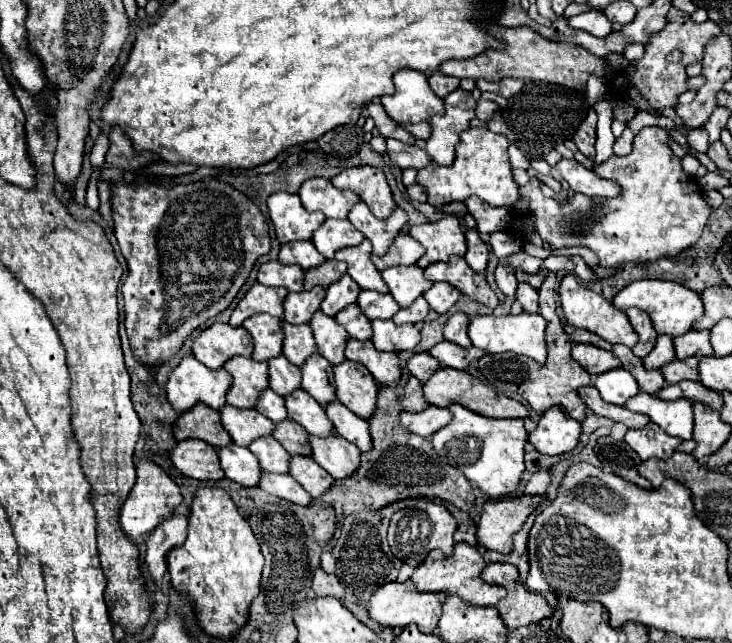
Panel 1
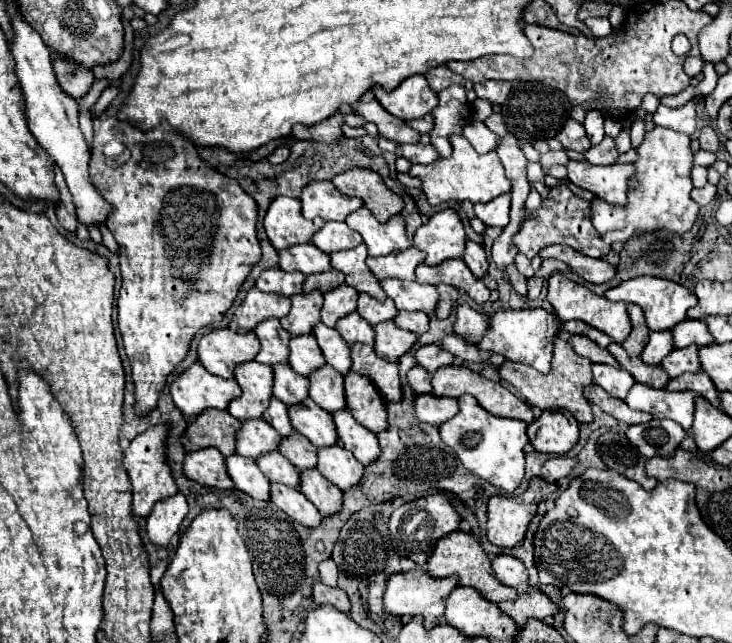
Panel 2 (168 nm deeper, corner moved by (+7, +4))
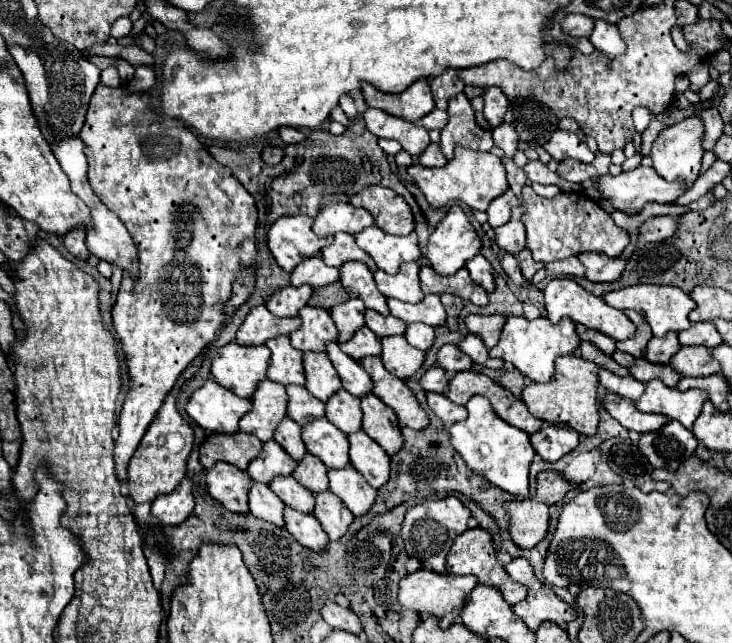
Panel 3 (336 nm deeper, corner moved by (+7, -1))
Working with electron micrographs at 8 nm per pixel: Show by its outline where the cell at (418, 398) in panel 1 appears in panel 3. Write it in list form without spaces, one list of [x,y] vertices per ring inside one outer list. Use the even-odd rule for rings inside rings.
[[[431,367],[423,377],[421,377],[421,387],[425,391],[433,391],[433,393],[443,393],[447,387],[447,373],[439,367]]]

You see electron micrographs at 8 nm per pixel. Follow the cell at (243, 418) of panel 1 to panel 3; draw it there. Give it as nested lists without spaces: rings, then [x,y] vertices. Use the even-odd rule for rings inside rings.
[[[269,439],[263,443],[259,457],[249,463],[247,473],[261,483],[269,483],[269,479],[277,475],[291,475],[295,465],[297,461],[283,447],[277,441]]]

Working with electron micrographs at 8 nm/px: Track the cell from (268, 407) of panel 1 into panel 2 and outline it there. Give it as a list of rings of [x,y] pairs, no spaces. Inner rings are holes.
[[[277,398],[271,400],[271,406],[265,410],[263,420],[269,422],[283,438],[293,432],[293,426],[289,422],[289,414],[287,414],[287,406],[281,400],[277,400]]]

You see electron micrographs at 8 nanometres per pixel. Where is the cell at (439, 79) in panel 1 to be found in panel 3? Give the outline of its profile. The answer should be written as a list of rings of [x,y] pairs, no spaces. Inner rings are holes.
[[[447,69],[439,77],[431,79],[431,91],[433,91],[435,107],[437,109],[447,109],[449,99],[453,99],[455,95],[459,95],[463,91],[463,87],[465,85],[459,79],[459,71],[457,69]]]

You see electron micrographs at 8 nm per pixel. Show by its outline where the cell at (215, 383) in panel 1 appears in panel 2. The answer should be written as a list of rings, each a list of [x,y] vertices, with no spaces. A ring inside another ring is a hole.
[[[199,362],[171,384],[173,402],[185,416],[199,416],[207,408],[227,410],[229,402],[239,394],[241,388],[235,380],[209,374]]]

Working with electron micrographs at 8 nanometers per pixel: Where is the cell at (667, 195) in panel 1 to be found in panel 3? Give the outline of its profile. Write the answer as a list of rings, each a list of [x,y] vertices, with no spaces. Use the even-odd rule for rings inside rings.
[[[687,117],[659,133],[651,147],[651,159],[653,159],[653,169],[665,179],[665,181],[683,181],[687,185],[685,191],[689,191],[699,177],[701,169],[701,157],[703,157],[703,147],[701,147],[701,137],[703,137],[703,125],[699,117]]]

